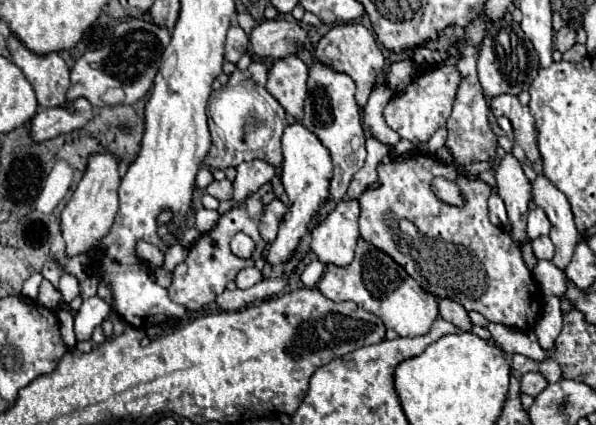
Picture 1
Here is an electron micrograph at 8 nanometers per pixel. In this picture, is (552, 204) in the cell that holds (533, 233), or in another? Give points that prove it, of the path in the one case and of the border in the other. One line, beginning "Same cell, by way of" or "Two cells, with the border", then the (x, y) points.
Two cells, with the border (534, 206), (543, 209), (544, 213), (548, 216), (549, 224), (551, 224), (549, 236)

